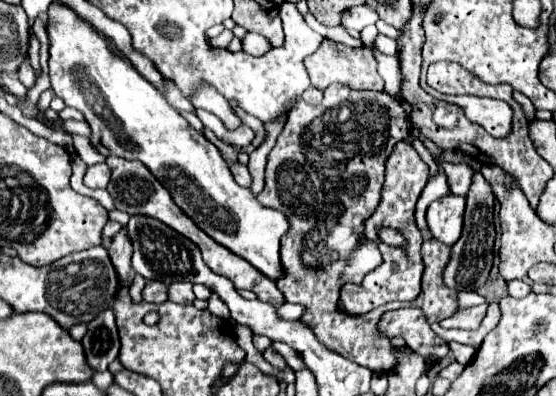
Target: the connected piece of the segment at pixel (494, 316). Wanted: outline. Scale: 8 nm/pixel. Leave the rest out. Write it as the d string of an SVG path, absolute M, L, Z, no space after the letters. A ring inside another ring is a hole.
M494 302L494 304L490 304L490 308L488 308L488 314L486 314L486 318L484 318L484 322L482 322L482 330L484 332L490 332L494 326L498 326L498 322L500 322L500 316L502 316L502 312L500 312L500 306Z

